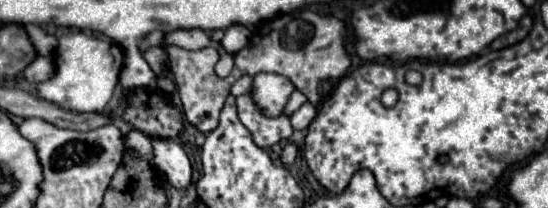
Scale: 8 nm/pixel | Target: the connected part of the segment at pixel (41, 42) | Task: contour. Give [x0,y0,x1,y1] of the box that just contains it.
[25,24,57,56]

